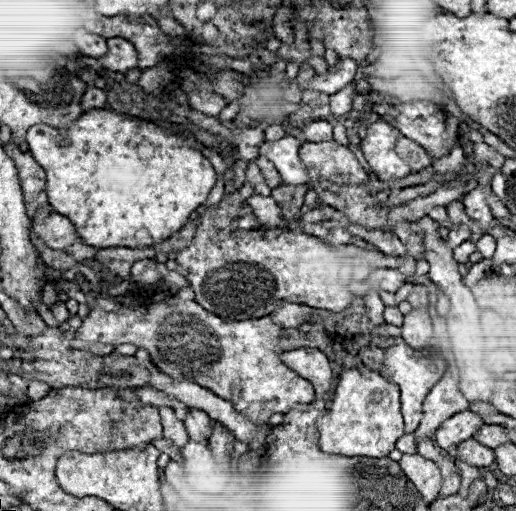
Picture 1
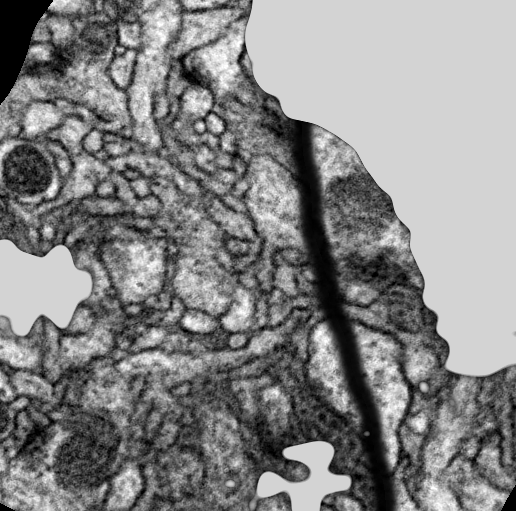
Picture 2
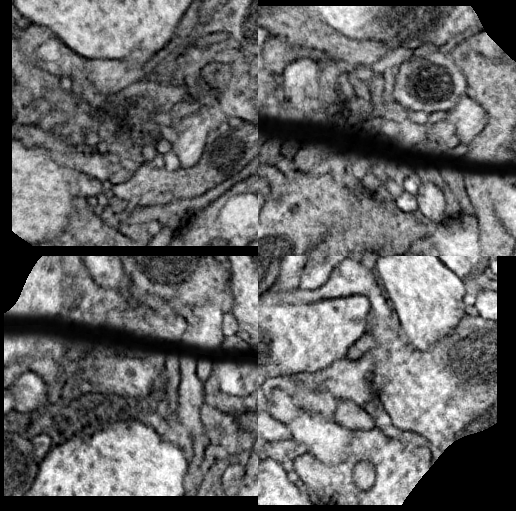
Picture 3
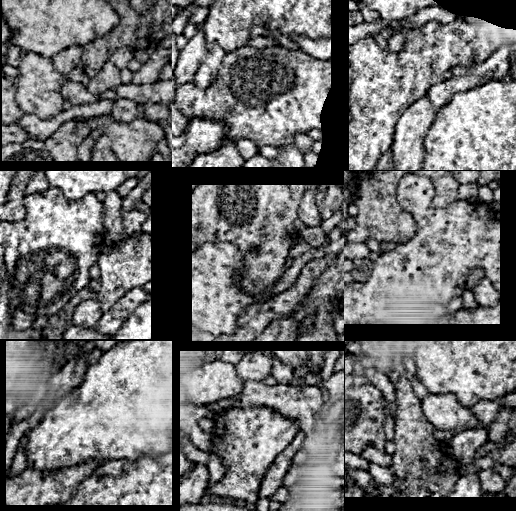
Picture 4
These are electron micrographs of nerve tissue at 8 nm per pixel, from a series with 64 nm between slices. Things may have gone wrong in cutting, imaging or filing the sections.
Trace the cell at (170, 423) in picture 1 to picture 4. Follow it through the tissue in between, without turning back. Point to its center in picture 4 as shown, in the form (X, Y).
(277, 336)

